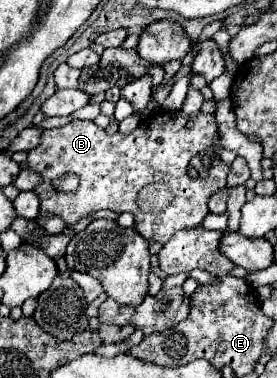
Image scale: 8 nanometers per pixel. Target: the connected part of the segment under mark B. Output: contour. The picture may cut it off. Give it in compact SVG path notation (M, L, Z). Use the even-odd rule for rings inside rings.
M158 111L152 113L152 121L142 121L132 133L114 133L108 135L104 129L96 127L92 121L74 121L60 129L44 129L42 131L42 143L28 151L28 167L38 171L42 175L42 185L38 185L34 191L40 197L40 209L50 211L54 215L60 215L68 225L74 221L80 221L82 217L90 215L98 209L110 209L110 211L130 211L134 215L134 229L144 235L148 241L158 241L164 245L168 239L174 237L176 231L200 225L202 219L208 215L208 199L226 187L226 177L230 171L230 165L226 165L218 153L214 139L218 137L218 123L214 119L214 113L202 113L198 111L192 115L192 129L186 129L188 115L182 111ZM200 151L212 153L212 173L208 171L206 177L192 177L188 173L188 165L192 157L196 157ZM64 175L76 175L80 179L80 185L72 193L56 191L52 185L52 179L64 177Z

